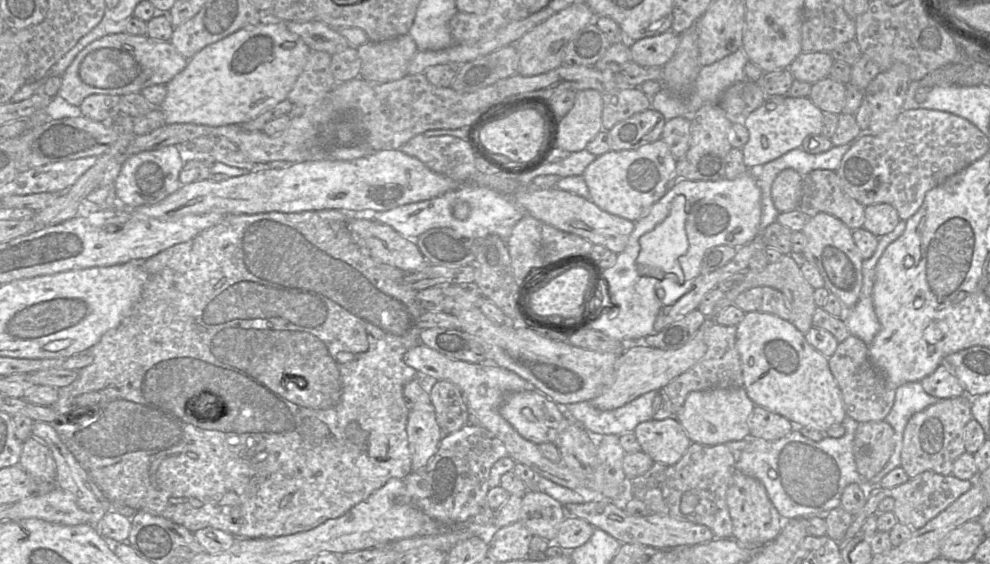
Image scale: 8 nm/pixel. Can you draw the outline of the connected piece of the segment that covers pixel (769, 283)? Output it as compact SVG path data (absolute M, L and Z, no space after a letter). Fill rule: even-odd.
M782 254L779 260L773 263L768 263L768 265L762 271L752 271L750 269L746 270L743 281L725 293L725 297L721 299L714 308L711 318L715 319L715 316L718 315L723 309L734 304L734 301L739 294L750 288L759 286L772 287L782 292L791 312L790 322L792 322L792 324L804 335L810 330L810 328L813 326L813 315L817 308L814 300L815 289L804 278L800 266L790 256L790 254Z

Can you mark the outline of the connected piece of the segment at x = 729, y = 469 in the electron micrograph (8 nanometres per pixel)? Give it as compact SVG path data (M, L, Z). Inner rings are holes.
M692 442L682 458L673 465L654 462L642 476L630 480L630 490L634 498L644 502L652 511L682 520L702 524L712 530L715 538L733 538L733 521L727 504L727 491L736 471L737 454L726 444L701 445Z

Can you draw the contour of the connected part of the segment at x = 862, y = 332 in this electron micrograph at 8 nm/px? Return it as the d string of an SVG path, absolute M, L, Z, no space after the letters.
M900 220L892 232L879 237L874 254L862 263L863 284L859 299L855 306L846 309L844 314L844 322L850 334L860 338L868 346L880 330L872 298L876 264L887 246L899 238L905 228L906 221Z

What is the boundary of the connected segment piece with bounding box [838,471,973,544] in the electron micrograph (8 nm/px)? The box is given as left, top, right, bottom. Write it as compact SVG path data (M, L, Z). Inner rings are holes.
M925 471L914 478L908 479L905 483L893 487L884 488L881 486L870 487L867 489L867 501L864 507L854 515L853 521L848 528L842 541L839 544L846 544L856 536L865 522L873 515L878 514L878 505L886 497L894 499L894 514L897 521L911 529L920 529L939 513L944 511L949 505L957 500L962 494L966 493L973 486L973 480L961 480L955 476L942 475L933 471Z

